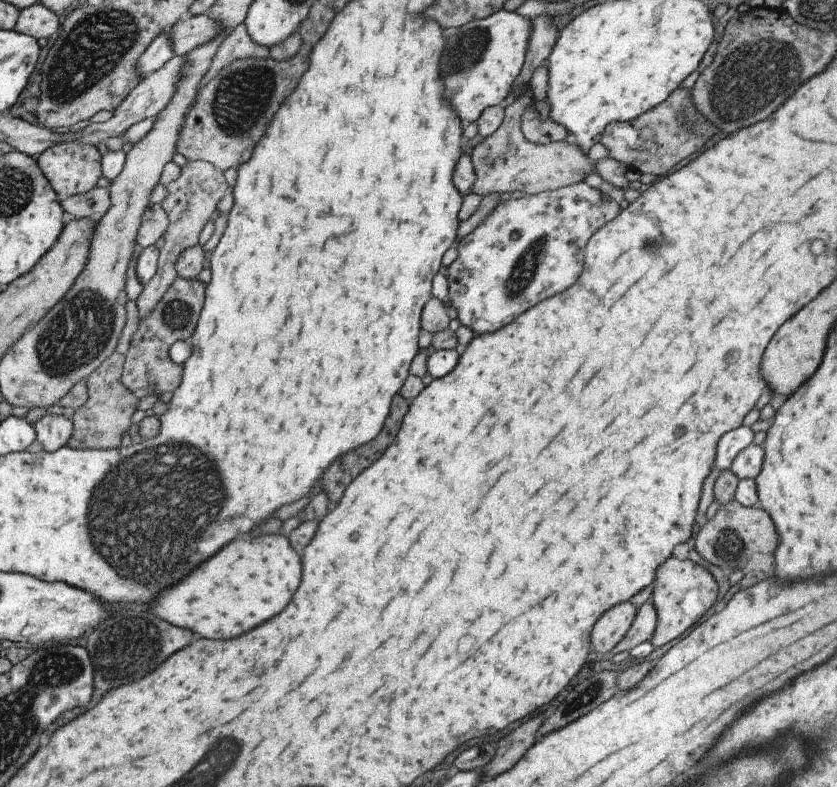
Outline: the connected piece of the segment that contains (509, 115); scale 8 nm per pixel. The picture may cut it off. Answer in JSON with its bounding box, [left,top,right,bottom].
[468,86,595,196]

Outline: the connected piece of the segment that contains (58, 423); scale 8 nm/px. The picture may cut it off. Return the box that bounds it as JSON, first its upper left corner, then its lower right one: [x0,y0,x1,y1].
[35,414,72,452]

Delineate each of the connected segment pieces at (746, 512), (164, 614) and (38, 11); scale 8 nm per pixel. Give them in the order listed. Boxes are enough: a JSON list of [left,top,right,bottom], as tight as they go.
[[694,501,777,570],[137,535,301,638],[14,2,59,40]]

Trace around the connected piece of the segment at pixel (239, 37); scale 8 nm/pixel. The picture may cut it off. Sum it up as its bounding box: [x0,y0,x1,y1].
[198,24,269,90]

